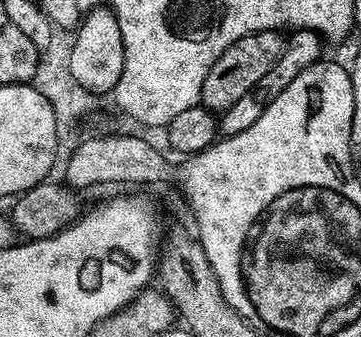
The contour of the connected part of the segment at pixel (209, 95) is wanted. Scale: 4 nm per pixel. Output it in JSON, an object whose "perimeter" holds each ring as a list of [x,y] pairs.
{"perimeter":[[[267,29],[266,31],[254,31],[242,35],[210,67],[210,72],[206,74],[206,79],[202,83],[202,95],[200,104],[211,109],[213,113],[219,115],[226,111],[237,99],[242,99],[242,95],[252,92],[262,83],[262,78],[269,73],[270,67],[278,63],[279,56],[284,50],[285,34],[279,29]]]}

